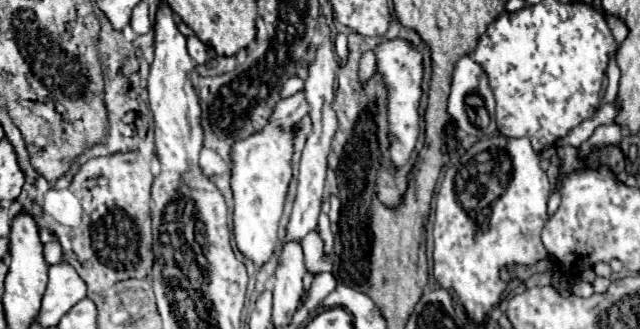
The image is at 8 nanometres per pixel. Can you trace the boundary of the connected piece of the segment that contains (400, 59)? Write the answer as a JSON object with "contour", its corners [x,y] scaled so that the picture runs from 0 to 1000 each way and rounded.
{"contour":[[[608,122],[589,146],[589,207],[598,225],[598,243],[608,267],[608,383],[611,383],[611,413],[614,413],[611,480],[617,505],[627,505],[636,492],[655,413],[652,316],[658,298],[658,237],[661,237],[658,164],[652,146],[645,146],[633,122]]]}

